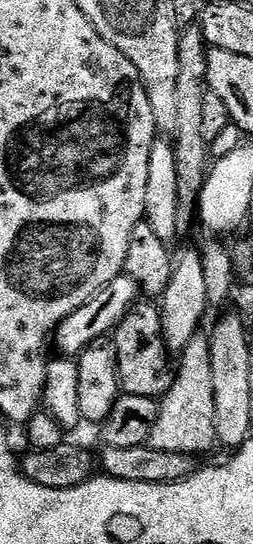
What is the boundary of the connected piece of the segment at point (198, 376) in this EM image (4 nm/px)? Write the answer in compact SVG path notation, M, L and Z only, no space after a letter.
M186 373L182 381L174 381L158 407L156 427L148 442L150 448L173 453L199 455L219 444L216 431L216 395L210 397L210 385L206 385L206 373Z

